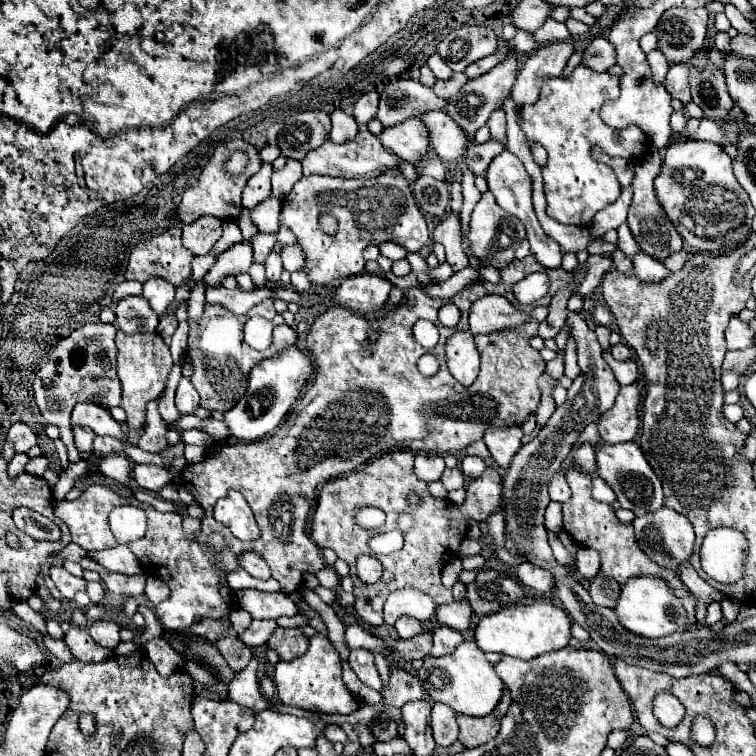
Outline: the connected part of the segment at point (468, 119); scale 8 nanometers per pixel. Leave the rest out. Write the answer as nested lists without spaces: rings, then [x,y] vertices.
[[[510,48],[510,54],[504,62],[496,64],[496,68],[492,68],[490,72],[486,72],[484,76],[478,76],[474,80],[468,80],[460,92],[448,102],[446,106],[446,114],[452,116],[456,122],[462,124],[462,128],[468,132],[468,138],[474,138],[474,132],[488,122],[490,114],[496,110],[496,108],[502,108],[504,100],[510,96],[510,90],[516,82],[516,74],[518,74],[518,58],[516,58],[516,52]]]

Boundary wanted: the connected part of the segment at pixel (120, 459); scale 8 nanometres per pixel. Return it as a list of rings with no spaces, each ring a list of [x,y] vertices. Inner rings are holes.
[[[106,456],[98,462],[98,468],[104,476],[120,482],[120,484],[126,484],[130,480],[130,460],[126,456]]]

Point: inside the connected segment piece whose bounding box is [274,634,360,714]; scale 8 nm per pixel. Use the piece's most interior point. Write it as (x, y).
(314, 680)

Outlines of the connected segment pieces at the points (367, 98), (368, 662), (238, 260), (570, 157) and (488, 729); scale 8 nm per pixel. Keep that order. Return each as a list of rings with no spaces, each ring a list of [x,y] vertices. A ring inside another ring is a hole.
[[[366,92],[364,96],[360,96],[358,98],[358,102],[354,104],[354,112],[352,112],[352,116],[354,116],[354,120],[358,122],[358,124],[368,124],[374,116],[376,116],[376,112],[378,112],[378,92]]]
[[[360,648],[360,650],[352,650],[350,652],[350,666],[352,666],[352,670],[358,674],[358,678],[366,684],[366,686],[370,686],[370,688],[374,688],[374,690],[382,690],[382,680],[380,680],[380,674],[378,674],[378,670],[376,670],[376,664],[374,664],[374,654],[372,652],[368,652],[368,650],[364,650],[364,648]]]
[[[242,240],[234,246],[230,246],[226,252],[222,252],[218,256],[212,270],[204,276],[206,288],[208,286],[218,286],[224,276],[236,276],[242,270],[248,270],[250,264],[252,264],[252,250],[250,250],[248,240]]]
[[[580,64],[568,78],[544,80],[540,100],[520,110],[520,126],[526,132],[528,142],[540,142],[548,150],[550,160],[542,168],[544,194],[548,202],[546,214],[560,224],[590,228],[594,214],[616,202],[620,196],[620,184],[612,168],[592,158],[594,146],[602,148],[608,156],[620,156],[626,160],[638,160],[646,152],[648,140],[640,128],[630,126],[614,130],[600,120],[598,112],[602,104],[620,96],[618,84],[618,76],[606,72],[596,74]]]
[[[504,690],[498,708],[492,714],[484,716],[484,718],[472,718],[472,716],[462,716],[460,714],[458,716],[458,726],[460,726],[458,742],[464,748],[476,748],[476,746],[482,746],[488,740],[492,740],[500,730],[500,720],[508,712],[510,702],[512,702],[510,692]]]

